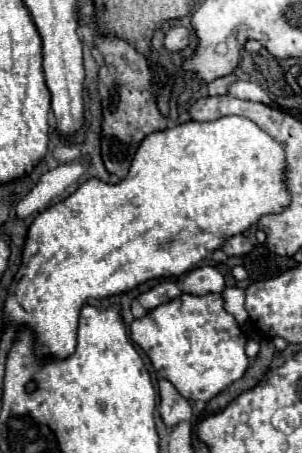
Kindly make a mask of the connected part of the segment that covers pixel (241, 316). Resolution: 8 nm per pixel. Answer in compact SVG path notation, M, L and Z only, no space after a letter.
M230 287L230 289L222 291L222 297L224 297L226 311L236 319L236 323L240 327L244 327L248 323L248 313L244 307L244 291L238 287Z

